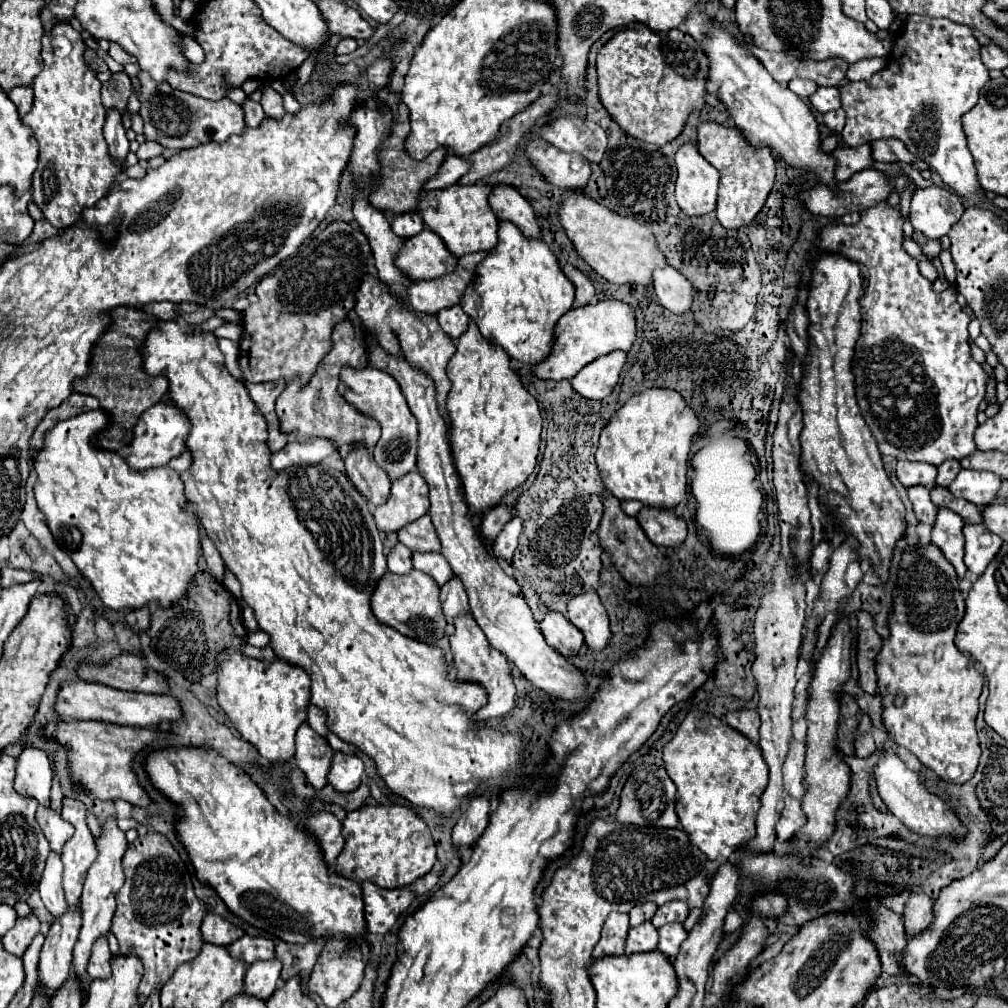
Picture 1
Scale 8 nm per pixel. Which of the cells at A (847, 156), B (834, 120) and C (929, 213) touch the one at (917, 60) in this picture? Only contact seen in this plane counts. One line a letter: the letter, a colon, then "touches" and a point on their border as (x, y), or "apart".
A: touches (855, 146)
B: touches (845, 119)
C: touches (953, 191)

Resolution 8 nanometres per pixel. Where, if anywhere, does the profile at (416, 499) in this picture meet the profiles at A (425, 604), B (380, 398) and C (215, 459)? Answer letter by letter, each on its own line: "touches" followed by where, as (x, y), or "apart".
A: apart
B: touches (404, 474)
C: touches (375, 522)

